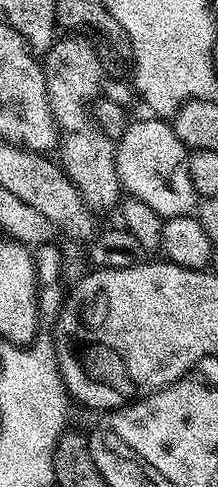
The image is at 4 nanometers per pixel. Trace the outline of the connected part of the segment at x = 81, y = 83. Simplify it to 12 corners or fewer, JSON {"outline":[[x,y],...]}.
{"outline":[[84,33],[43,52],[58,162],[86,205],[121,202],[116,143],[90,110],[104,67]]}

